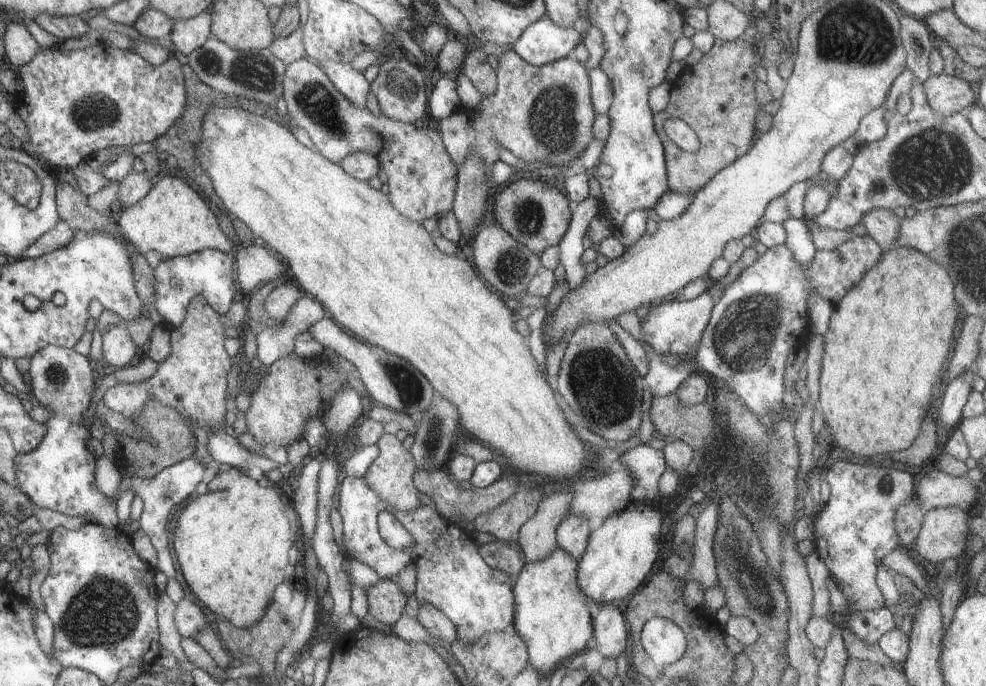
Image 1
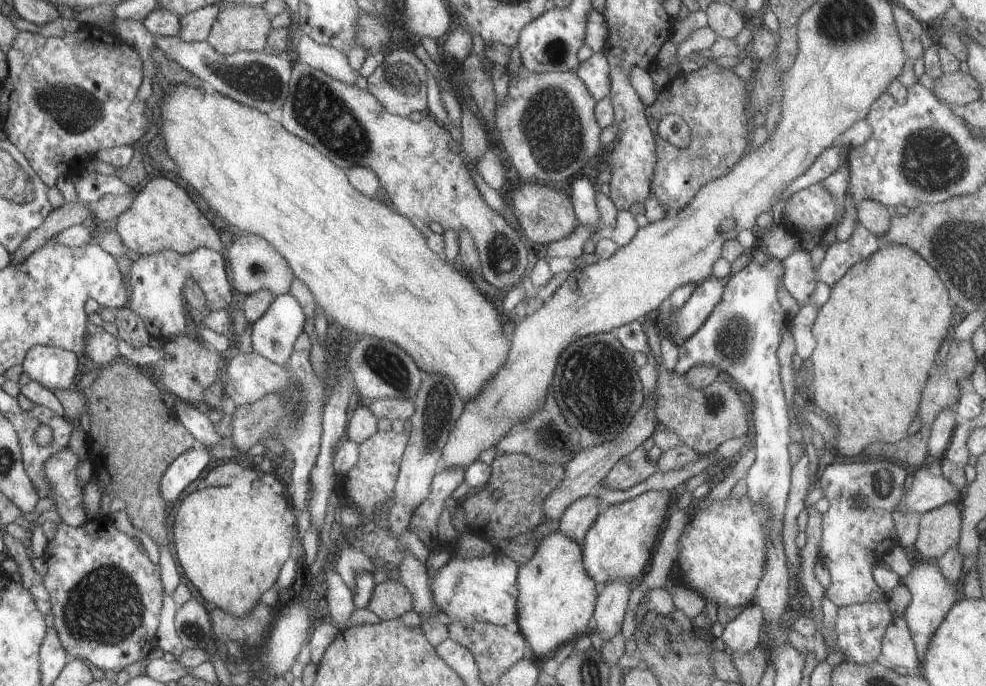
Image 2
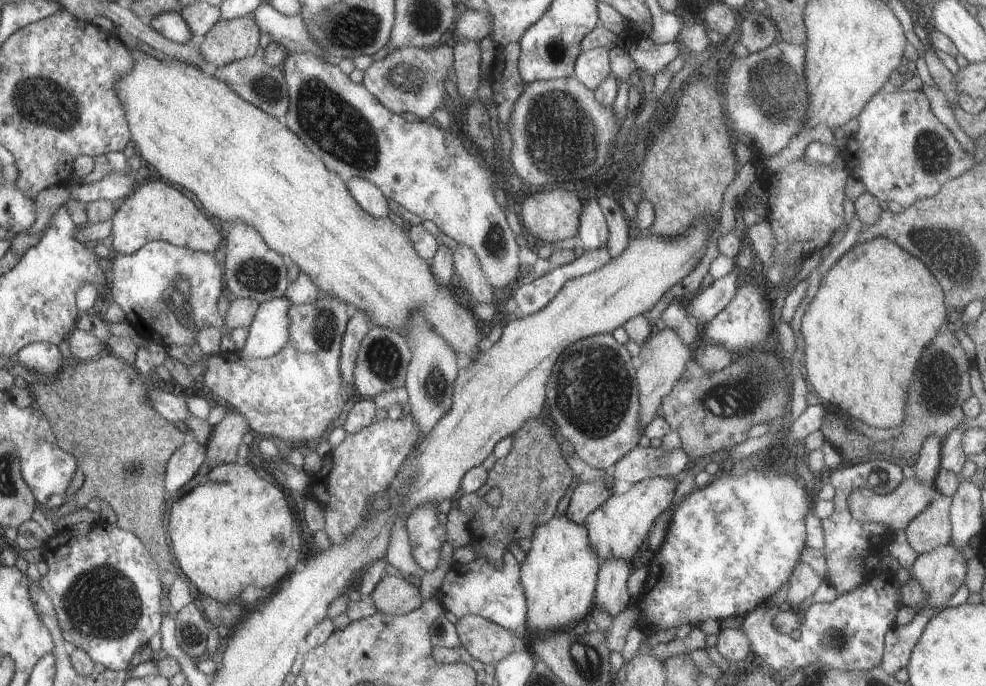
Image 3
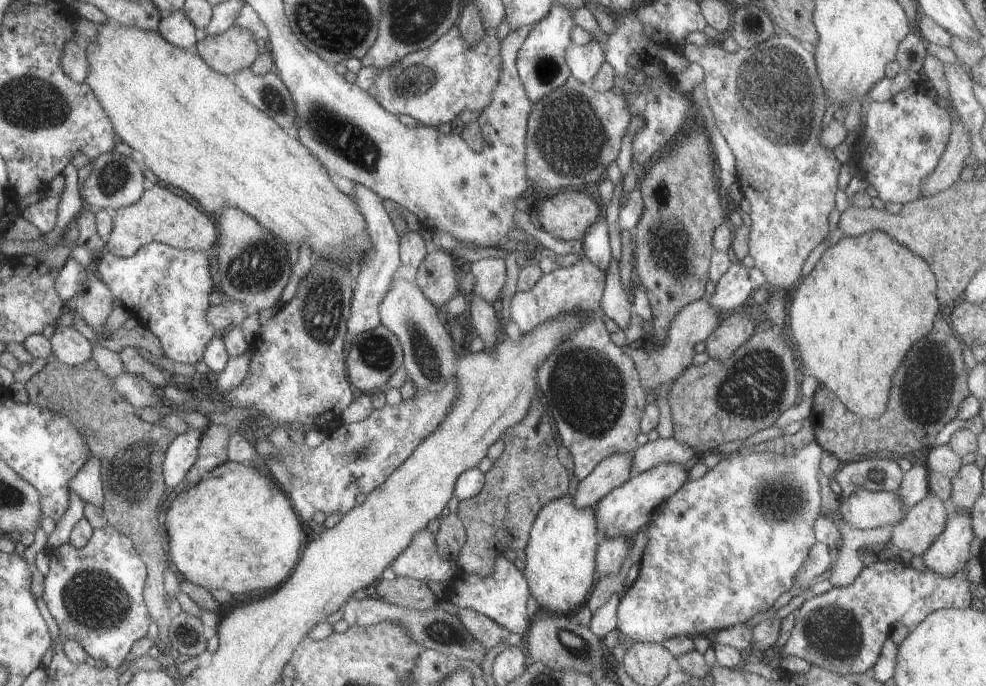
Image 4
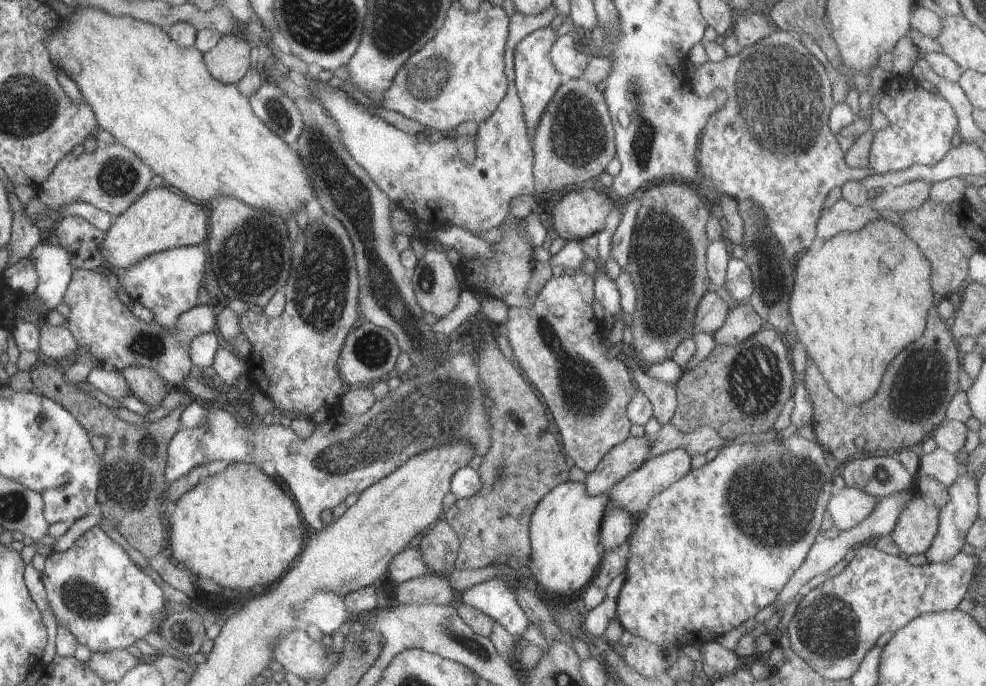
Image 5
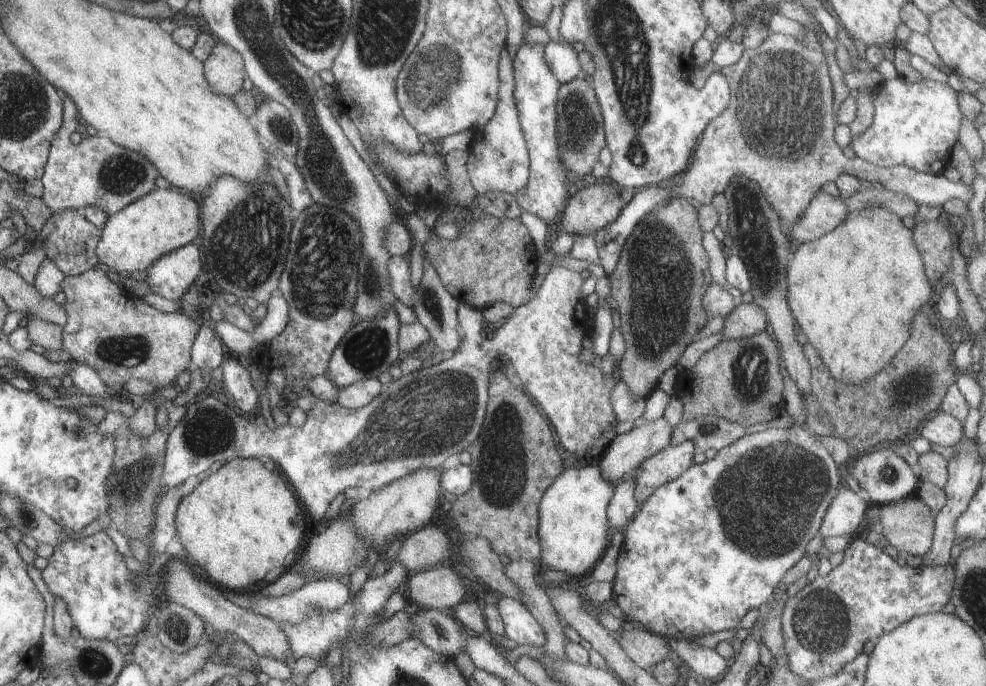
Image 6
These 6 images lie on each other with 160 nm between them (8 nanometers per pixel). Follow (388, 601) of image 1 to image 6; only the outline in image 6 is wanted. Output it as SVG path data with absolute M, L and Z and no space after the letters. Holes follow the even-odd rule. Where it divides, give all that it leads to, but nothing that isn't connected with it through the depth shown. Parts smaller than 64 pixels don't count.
M440 565L412 576L404 587L410 590L407 594L410 600L422 609L446 612L446 608L452 608L452 604L464 598L464 588L458 576L448 568L440 568Z

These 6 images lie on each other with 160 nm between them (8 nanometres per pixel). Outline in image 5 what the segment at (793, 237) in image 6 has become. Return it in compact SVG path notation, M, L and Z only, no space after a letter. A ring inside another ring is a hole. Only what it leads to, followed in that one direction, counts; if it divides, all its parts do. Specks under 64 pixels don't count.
M842 198L832 206L823 208L822 216L816 224L816 236L818 239L829 240L840 232L857 232L876 218L886 219L887 215L878 214L868 204L854 207Z

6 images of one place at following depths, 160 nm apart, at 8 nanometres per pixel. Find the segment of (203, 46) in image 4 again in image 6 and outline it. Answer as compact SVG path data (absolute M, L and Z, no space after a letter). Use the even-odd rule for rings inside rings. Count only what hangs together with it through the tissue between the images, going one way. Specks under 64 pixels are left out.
M219 42L204 60L203 70L212 91L230 98L240 91L247 74L243 56L234 47Z

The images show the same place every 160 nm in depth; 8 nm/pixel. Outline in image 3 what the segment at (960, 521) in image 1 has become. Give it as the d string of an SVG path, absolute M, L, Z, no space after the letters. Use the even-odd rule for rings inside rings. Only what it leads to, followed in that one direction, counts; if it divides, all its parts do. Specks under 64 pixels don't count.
M940 495L906 526L905 539L918 555L950 544L950 508L951 498Z

